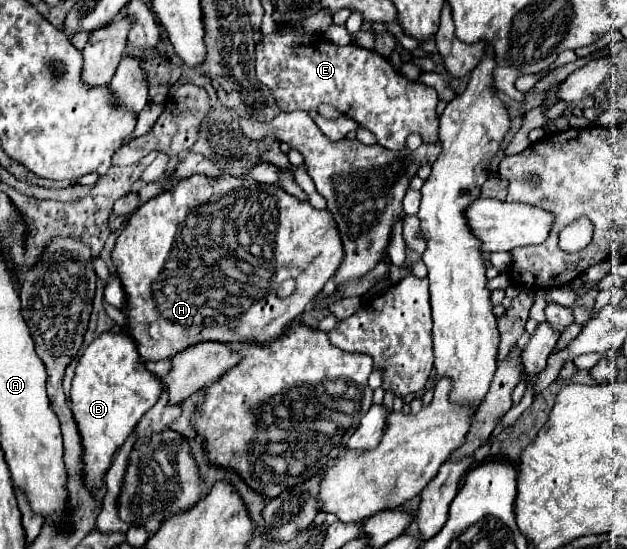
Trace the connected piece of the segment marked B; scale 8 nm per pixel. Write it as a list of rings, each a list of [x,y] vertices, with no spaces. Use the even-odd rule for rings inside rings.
[[[105,332],[87,346],[75,370],[69,394],[69,408],[75,416],[77,430],[83,442],[85,484],[91,492],[103,486],[105,474],[113,464],[113,454],[129,438],[141,416],[151,406],[155,406],[161,390],[163,386],[159,378],[145,370],[135,342],[125,332]]]

